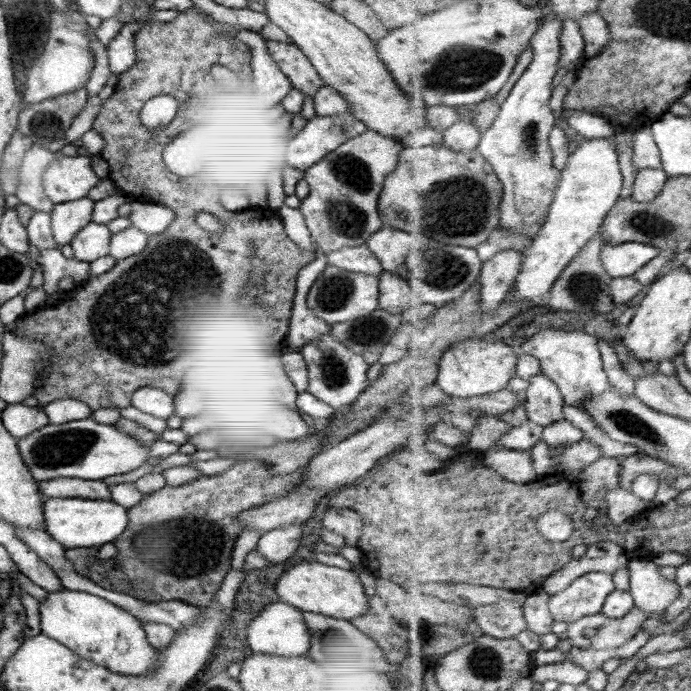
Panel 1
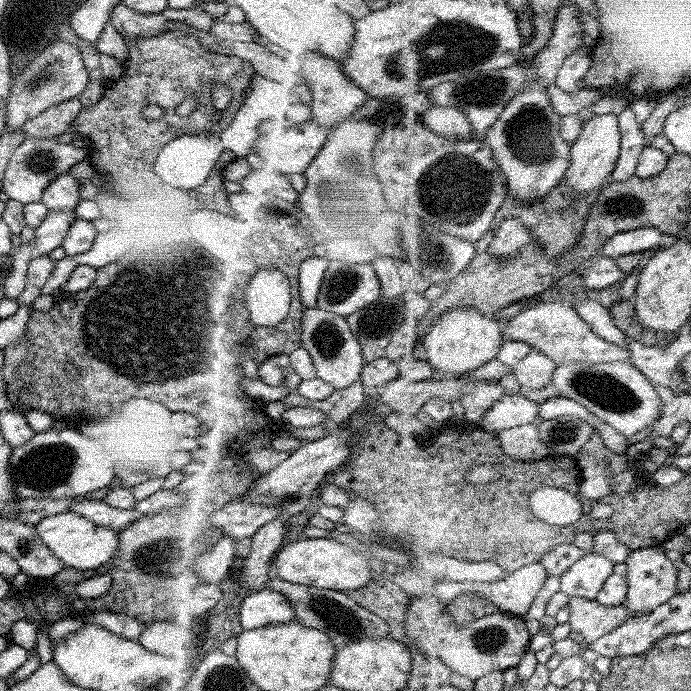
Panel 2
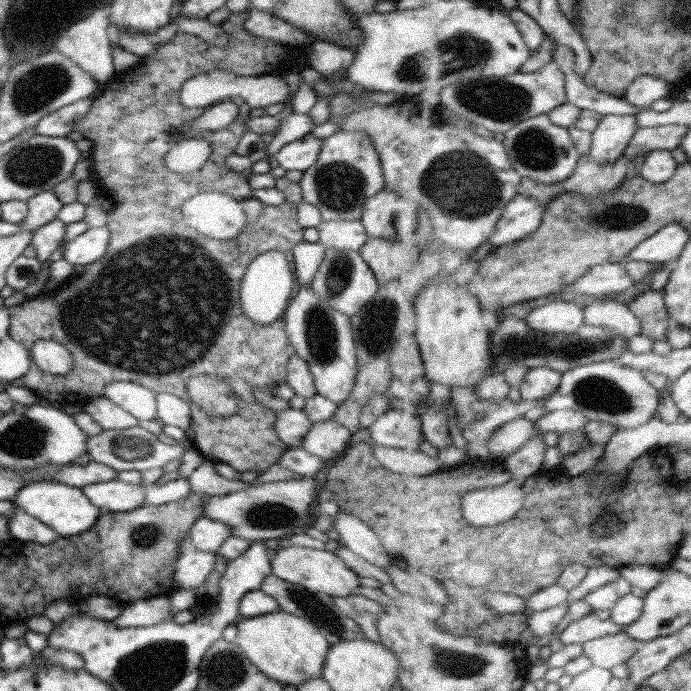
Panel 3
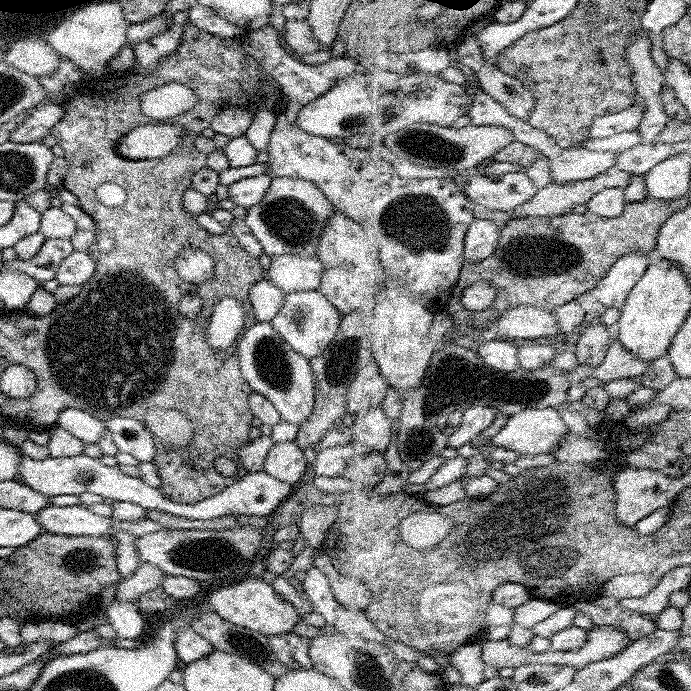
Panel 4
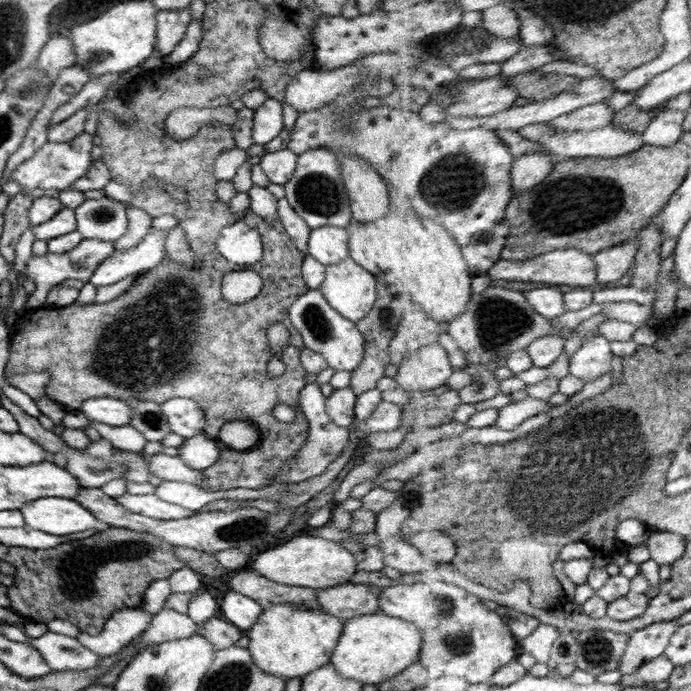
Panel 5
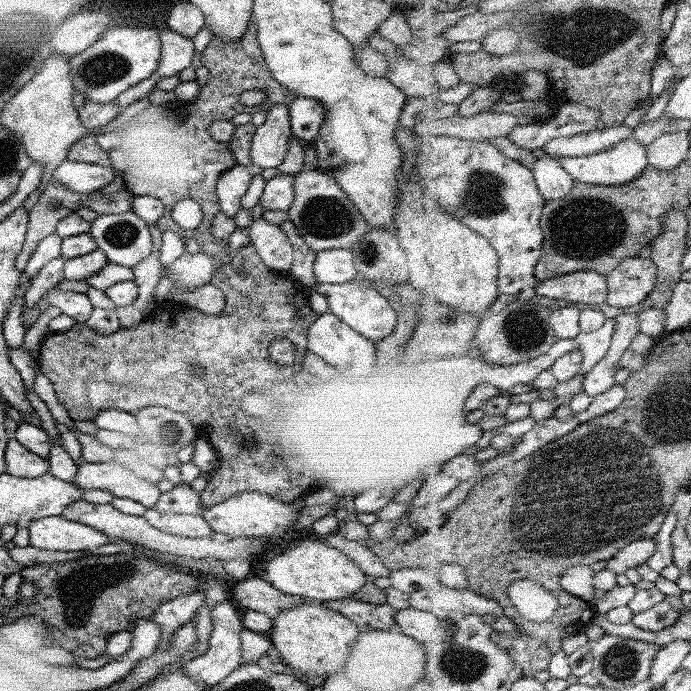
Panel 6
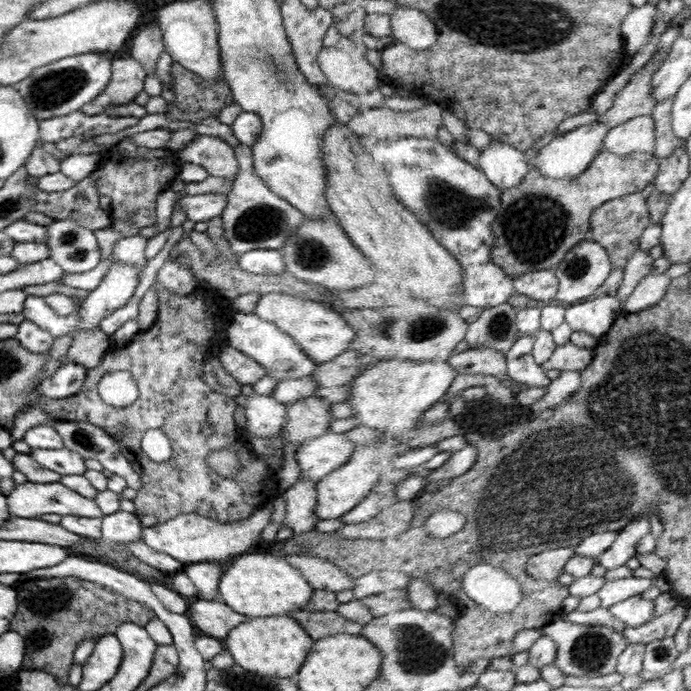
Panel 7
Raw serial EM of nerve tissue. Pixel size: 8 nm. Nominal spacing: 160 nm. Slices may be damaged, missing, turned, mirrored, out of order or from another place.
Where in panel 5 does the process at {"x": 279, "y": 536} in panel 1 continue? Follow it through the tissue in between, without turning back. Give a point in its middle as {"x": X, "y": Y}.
{"x": 161, "y": 687}

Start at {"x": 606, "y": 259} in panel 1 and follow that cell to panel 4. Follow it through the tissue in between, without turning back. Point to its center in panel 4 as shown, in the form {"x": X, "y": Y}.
{"x": 614, "y": 292}

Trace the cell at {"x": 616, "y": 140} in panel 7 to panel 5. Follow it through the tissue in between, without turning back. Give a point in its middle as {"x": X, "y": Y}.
{"x": 667, "y": 129}

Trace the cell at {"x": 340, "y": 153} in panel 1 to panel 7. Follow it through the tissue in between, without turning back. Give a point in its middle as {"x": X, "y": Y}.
{"x": 255, "y": 219}

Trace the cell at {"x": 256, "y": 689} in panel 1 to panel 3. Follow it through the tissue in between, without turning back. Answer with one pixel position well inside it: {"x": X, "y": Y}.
{"x": 285, "y": 647}

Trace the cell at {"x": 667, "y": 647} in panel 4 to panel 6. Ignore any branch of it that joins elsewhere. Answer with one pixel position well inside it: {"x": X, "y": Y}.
{"x": 671, "y": 658}

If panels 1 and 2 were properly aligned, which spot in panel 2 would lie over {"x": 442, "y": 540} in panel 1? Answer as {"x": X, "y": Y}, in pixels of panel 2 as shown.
{"x": 444, "y": 521}

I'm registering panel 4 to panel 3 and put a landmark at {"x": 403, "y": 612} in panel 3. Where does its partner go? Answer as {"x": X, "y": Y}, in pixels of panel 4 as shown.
{"x": 339, "y": 646}

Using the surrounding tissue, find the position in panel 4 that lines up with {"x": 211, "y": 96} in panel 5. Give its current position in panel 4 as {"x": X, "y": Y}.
{"x": 173, "y": 118}

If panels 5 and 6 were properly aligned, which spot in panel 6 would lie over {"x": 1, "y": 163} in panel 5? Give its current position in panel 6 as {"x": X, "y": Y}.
{"x": 18, "y": 175}

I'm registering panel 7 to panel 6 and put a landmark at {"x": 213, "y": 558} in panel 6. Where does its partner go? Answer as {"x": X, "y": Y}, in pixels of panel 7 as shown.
{"x": 170, "y": 581}

